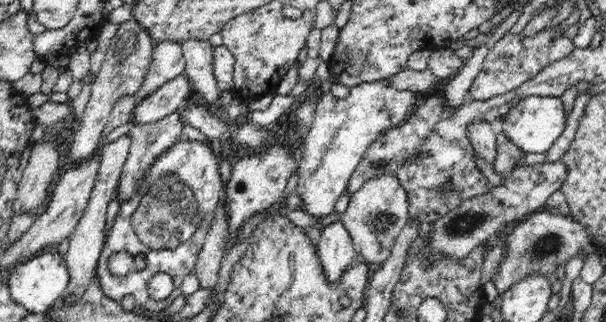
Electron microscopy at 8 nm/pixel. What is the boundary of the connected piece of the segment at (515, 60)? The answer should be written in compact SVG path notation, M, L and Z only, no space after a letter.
M572 19L563 22L559 27L547 27L539 30L530 37L522 37L521 33L496 34L490 45L488 55L484 58L480 73L475 75L472 85L469 87L467 97L469 101L486 101L491 97L502 95L512 91L526 83L529 79L536 77L547 65L558 61L572 53L575 48L572 39L562 35L556 38L557 31L564 31Z

